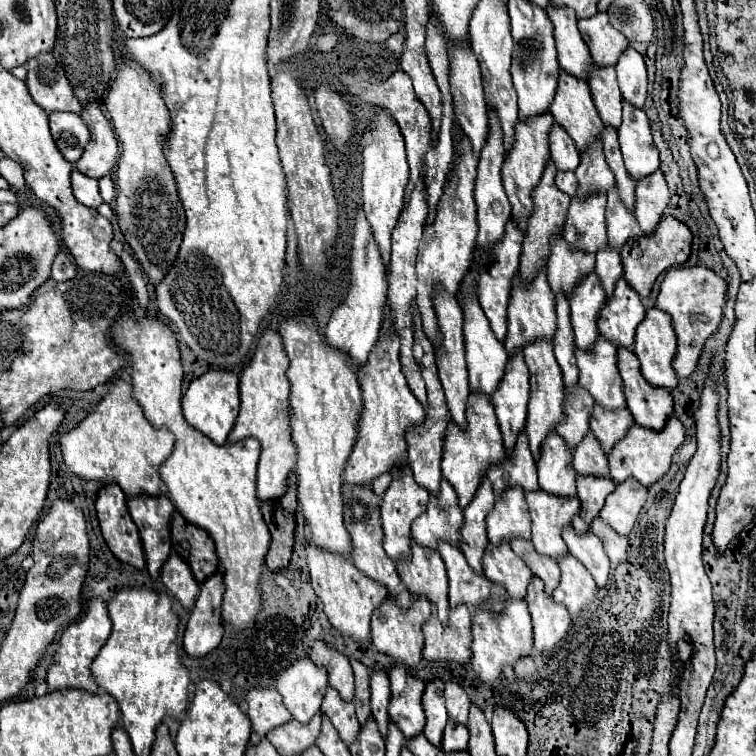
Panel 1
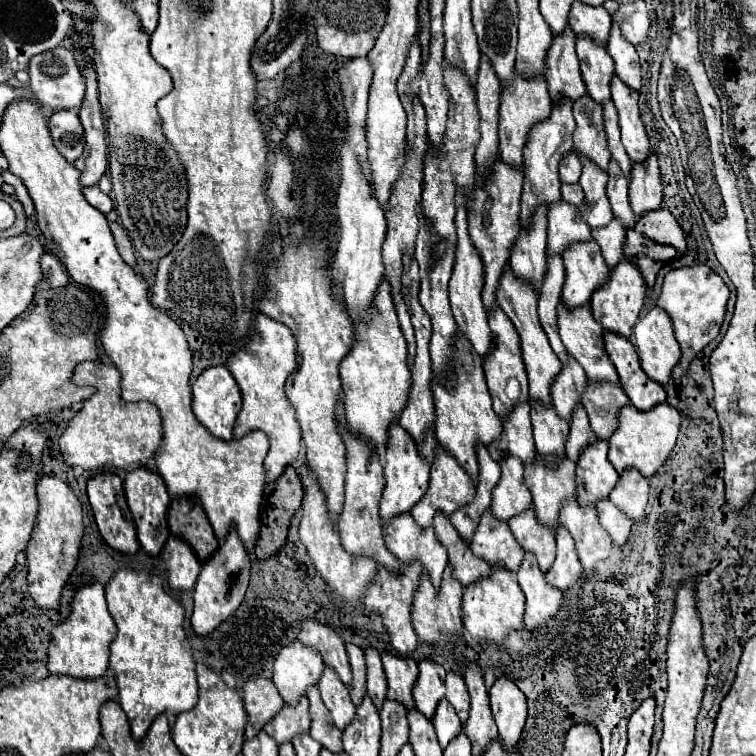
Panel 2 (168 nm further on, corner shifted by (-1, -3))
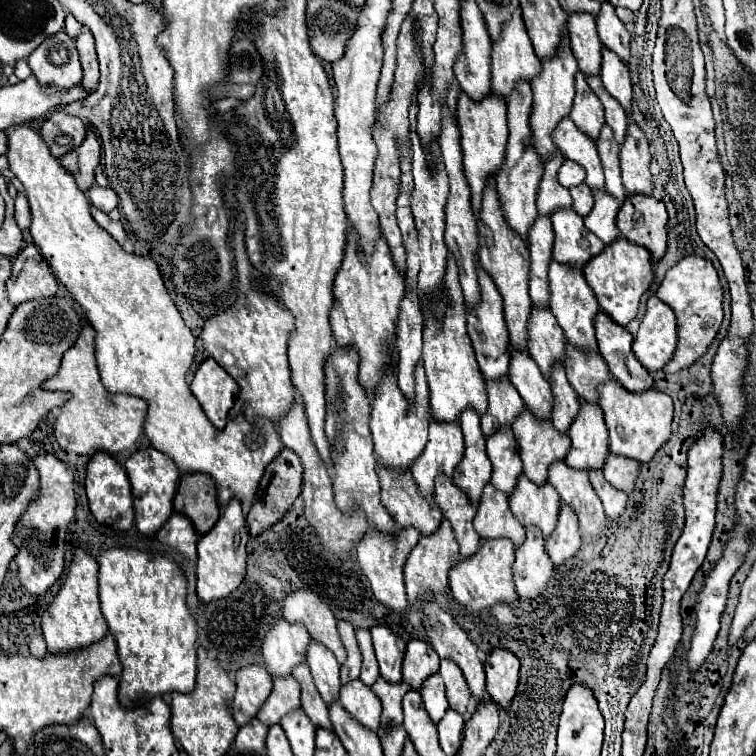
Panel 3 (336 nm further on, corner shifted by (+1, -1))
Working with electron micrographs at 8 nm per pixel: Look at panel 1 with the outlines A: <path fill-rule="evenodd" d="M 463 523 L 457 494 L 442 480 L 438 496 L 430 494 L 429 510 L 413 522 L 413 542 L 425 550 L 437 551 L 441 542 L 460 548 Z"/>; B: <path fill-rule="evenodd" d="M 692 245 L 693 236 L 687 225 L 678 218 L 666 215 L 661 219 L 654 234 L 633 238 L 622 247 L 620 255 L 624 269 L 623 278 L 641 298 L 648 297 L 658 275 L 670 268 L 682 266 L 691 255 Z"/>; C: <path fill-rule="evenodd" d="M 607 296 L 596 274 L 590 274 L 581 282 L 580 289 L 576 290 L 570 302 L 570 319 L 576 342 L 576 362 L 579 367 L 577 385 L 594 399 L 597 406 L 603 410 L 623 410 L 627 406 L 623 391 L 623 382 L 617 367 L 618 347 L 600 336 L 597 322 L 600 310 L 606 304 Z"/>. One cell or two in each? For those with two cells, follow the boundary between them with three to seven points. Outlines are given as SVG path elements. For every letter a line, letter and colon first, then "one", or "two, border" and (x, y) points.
A: one
B: one
C: two, border (599, 335), (593, 348), (589, 351), (576, 348)

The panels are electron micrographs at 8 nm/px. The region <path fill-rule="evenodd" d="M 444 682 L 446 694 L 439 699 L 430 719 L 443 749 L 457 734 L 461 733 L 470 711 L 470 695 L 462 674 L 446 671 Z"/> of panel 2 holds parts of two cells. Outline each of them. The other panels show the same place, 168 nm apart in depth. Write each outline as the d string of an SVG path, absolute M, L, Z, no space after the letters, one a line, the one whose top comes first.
M446 671L444 682L446 684L444 697L455 708L457 716L464 725L470 711L470 695L465 680L462 674Z
M445 697L439 699L430 721L433 723L438 742L443 749L447 747L447 744L457 734L461 733L463 727L463 723L457 716L455 708Z

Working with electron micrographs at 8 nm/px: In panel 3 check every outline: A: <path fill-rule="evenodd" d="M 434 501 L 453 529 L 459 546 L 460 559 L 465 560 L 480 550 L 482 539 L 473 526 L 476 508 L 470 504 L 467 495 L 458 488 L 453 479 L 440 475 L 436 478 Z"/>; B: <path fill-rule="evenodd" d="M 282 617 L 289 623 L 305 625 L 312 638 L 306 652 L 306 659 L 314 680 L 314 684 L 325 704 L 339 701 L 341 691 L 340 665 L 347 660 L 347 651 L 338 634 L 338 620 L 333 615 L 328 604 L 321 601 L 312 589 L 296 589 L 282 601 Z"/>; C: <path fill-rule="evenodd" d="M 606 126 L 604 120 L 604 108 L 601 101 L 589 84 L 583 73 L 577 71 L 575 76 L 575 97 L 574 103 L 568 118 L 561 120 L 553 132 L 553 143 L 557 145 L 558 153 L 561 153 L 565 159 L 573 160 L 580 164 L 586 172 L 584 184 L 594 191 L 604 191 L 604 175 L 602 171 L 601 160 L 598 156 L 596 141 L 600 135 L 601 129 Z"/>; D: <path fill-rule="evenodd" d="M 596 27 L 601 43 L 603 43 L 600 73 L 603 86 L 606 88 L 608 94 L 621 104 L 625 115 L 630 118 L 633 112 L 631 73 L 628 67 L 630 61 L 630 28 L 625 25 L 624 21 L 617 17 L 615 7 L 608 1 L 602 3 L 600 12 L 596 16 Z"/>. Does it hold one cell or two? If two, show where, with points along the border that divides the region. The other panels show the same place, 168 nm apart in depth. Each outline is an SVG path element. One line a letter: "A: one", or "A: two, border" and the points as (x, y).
A: one
B: two, border (312, 640), (315, 639), (324, 645), (334, 655), (339, 665)
C: two, border (568, 118), (578, 129), (595, 141)
D: two, border (603, 47), (610, 49), (627, 65)

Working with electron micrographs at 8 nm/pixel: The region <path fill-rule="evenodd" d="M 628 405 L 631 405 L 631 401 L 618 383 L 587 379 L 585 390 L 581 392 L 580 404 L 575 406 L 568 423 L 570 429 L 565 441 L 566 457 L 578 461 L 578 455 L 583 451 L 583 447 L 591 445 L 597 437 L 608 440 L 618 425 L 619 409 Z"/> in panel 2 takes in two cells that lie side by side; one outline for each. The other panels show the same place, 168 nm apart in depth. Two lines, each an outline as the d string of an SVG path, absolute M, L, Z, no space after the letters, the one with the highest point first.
M587 379L580 403L587 411L591 429L603 440L608 440L618 425L619 409L631 405L621 385L608 381Z
M581 403L575 406L568 424L570 429L565 441L566 457L578 461L578 455L583 451L583 447L591 445L598 436L591 429L587 411Z

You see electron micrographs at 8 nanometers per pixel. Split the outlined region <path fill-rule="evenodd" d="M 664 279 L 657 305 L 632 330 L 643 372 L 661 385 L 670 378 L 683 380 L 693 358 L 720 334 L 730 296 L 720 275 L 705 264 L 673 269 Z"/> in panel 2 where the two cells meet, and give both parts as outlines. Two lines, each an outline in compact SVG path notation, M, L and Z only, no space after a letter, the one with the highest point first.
M701 263L673 269L664 279L656 306L663 308L671 317L675 338L682 352L679 362L671 371L671 378L678 381L683 380L693 358L720 334L730 294L720 275Z
M654 306L648 314L638 319L632 333L632 337L634 338L633 343L638 352L638 358L643 372L649 378L658 382L658 384L667 384L667 381L671 378L671 371L673 371L673 367L679 362L682 354L679 342L675 338L674 328L669 314L663 308Z

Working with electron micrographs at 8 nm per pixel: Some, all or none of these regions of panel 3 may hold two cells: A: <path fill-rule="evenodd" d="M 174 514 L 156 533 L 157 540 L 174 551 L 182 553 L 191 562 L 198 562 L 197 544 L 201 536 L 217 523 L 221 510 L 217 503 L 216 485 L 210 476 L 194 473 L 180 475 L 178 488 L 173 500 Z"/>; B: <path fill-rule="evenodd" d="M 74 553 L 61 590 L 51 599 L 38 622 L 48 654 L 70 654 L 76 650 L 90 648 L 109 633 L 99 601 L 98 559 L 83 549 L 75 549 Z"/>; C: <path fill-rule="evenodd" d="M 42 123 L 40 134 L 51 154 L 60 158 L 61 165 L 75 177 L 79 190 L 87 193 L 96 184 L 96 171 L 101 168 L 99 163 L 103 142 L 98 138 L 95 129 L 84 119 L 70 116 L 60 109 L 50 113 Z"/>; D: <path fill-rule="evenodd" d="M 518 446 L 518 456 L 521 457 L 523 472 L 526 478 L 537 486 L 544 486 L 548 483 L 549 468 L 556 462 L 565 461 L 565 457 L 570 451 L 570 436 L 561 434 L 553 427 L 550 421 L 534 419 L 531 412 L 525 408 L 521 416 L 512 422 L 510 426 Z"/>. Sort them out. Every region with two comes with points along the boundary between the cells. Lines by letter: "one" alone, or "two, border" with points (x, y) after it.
A: two, border (174, 513), (182, 513), (191, 522), (194, 531), (200, 536)
B: one
C: two, border (89, 126), (84, 140), (76, 148), (60, 158)
D: one

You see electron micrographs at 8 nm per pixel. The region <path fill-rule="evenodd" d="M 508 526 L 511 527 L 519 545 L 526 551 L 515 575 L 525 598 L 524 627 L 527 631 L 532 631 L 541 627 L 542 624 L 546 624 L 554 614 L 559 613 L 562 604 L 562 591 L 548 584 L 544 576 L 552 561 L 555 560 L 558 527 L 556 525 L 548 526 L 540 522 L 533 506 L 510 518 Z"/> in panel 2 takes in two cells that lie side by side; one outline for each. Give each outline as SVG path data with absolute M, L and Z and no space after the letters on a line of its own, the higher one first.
M533 506L510 518L508 526L519 545L525 551L535 554L541 571L546 573L555 560L558 527L540 522Z
M526 551L517 569L516 579L525 598L524 627L532 631L559 613L562 591L547 583L535 554Z

